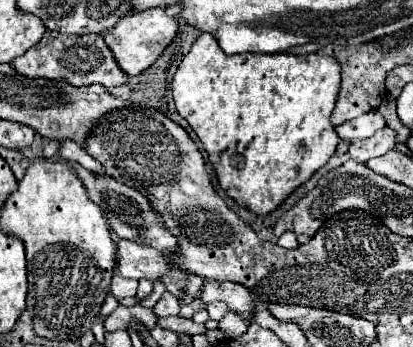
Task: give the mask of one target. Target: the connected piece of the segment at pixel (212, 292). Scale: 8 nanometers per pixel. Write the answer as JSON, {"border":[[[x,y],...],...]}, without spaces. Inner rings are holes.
{"border":[[[204,279],[204,287],[200,291],[200,301],[202,303],[212,303],[212,301],[224,301],[232,311],[244,315],[244,317],[252,317],[254,313],[254,301],[252,295],[246,287],[238,285],[238,283],[218,283],[218,281],[210,281]]]}

